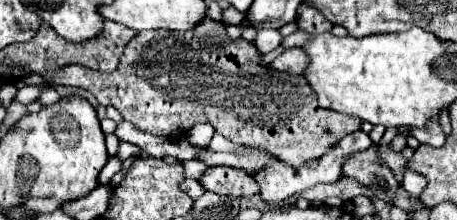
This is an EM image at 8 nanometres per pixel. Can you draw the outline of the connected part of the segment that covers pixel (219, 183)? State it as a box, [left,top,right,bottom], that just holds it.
[199,167,257,197]

